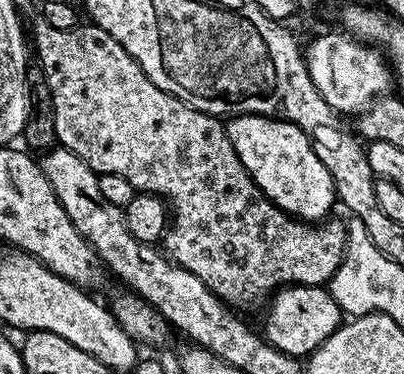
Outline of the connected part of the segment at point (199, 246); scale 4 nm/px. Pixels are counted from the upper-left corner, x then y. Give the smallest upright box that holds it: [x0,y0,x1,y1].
[35,20,347,308]

